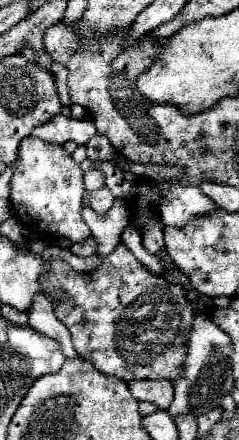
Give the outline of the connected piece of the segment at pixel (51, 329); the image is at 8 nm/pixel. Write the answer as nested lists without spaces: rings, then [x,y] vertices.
[[[42,293],[34,295],[28,315],[30,315],[28,325],[32,329],[56,339],[60,343],[60,347],[62,347],[64,357],[76,357],[76,351],[74,351],[72,341],[70,341],[70,331],[62,325],[60,319],[56,319],[52,303],[48,303],[48,299]]]

